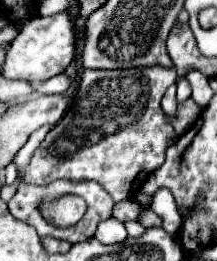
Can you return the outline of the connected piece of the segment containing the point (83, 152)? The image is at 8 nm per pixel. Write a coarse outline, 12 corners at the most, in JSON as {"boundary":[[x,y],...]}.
{"boundary":[[173,67],[83,71],[23,183],[123,201],[177,133]]}

